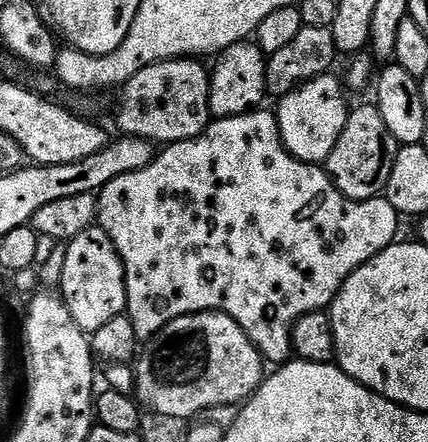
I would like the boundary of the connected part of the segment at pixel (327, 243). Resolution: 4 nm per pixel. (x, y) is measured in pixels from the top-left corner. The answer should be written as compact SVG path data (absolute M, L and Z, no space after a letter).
M252 111L240 117L220 117L211 124L199 137L191 137L188 141L173 141L164 151L156 152L155 159L150 161L141 171L133 171L129 175L121 175L113 179L98 194L98 224L102 227L119 252L123 261L123 270L127 276L126 316L131 318L135 328L135 336L139 339L152 337L157 330L165 328L169 322L178 317L188 317L190 313L209 313L218 311L227 314L249 335L249 339L259 348L264 362L283 363L292 356L291 329L295 320L305 313L317 313L326 310L335 302L335 297L343 290L347 277L357 271L357 267L373 259L381 251L396 244L399 233L401 215L389 203L386 196L380 195L368 201L354 201L346 197L331 181L326 168L310 165L298 159L283 147L283 136L279 130L279 118L274 112Z

